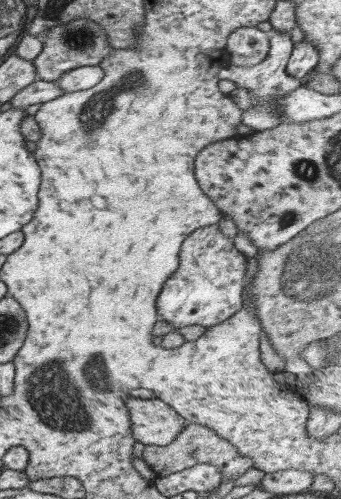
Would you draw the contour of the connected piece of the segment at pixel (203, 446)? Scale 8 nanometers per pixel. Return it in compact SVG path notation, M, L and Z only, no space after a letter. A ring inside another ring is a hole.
M196 423L188 424L178 435L176 439L165 446L146 446L142 452L142 459L154 471L158 477L167 476L171 473L190 469L198 463L208 463L214 467L220 467L220 471L225 475L224 479L238 479L246 471L254 469L254 460L241 456L236 451L236 447L228 440L222 439L210 427L198 425Z

